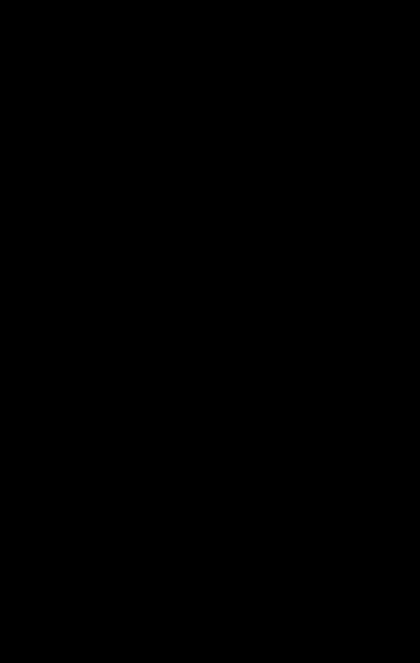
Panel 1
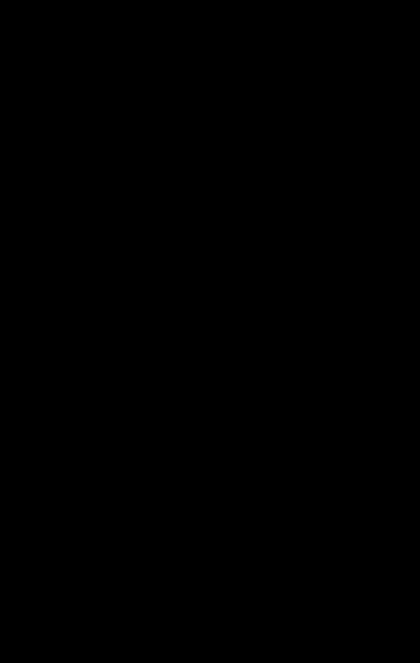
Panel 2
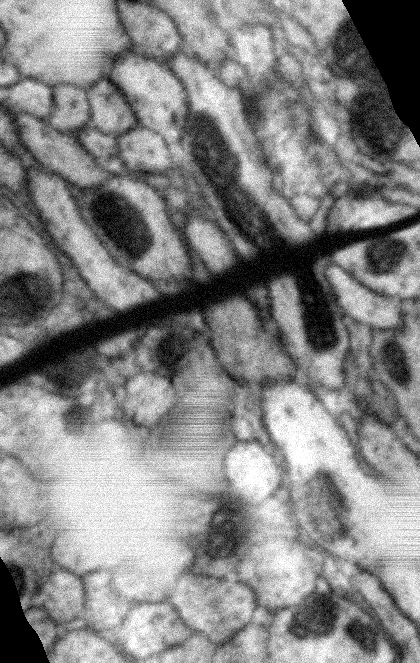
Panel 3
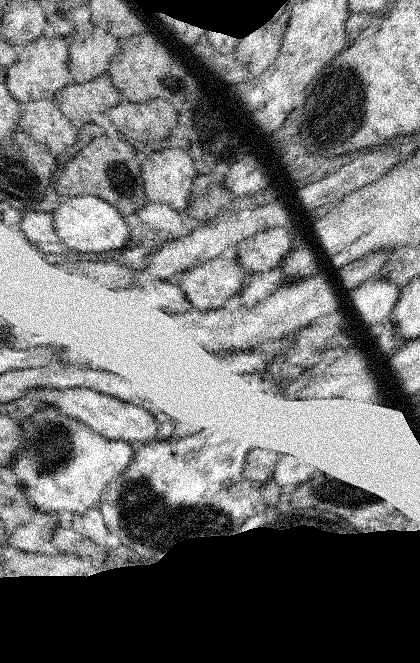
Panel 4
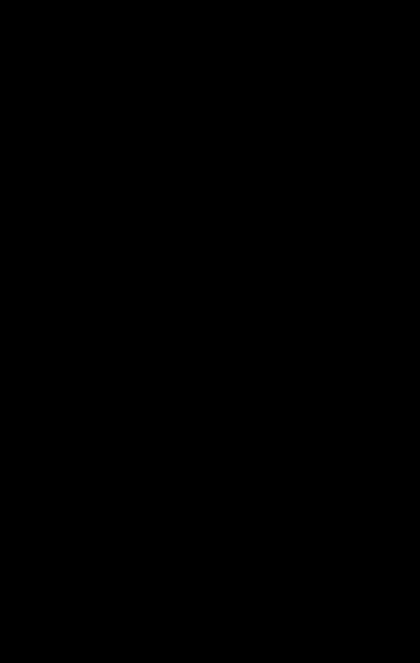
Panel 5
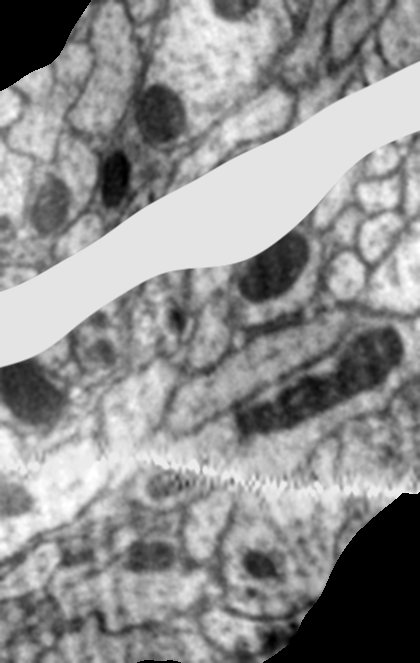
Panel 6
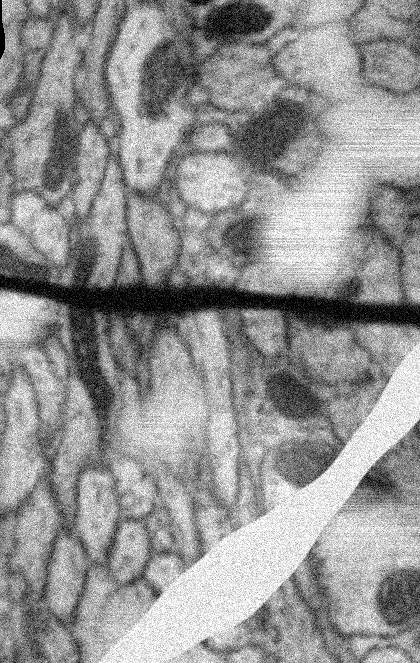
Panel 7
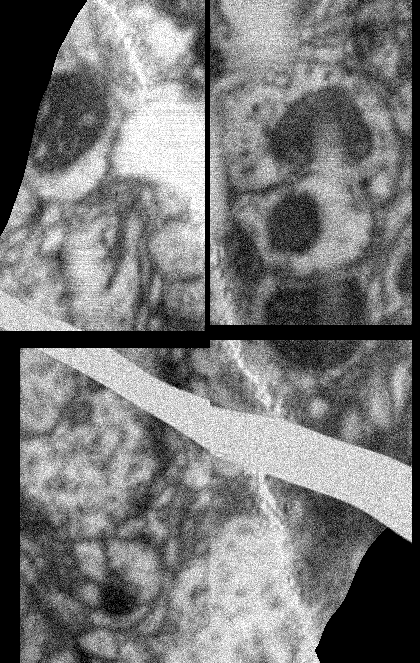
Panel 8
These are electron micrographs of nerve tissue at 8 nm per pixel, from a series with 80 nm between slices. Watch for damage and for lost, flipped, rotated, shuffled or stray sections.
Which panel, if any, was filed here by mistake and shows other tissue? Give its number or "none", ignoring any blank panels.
8

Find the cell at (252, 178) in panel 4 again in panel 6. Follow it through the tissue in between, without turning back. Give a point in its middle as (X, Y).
(78, 243)

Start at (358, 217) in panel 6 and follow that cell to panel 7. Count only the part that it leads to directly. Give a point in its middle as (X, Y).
(159, 525)

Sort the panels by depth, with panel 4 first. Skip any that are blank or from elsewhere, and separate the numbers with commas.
4, 7, 3, 6

